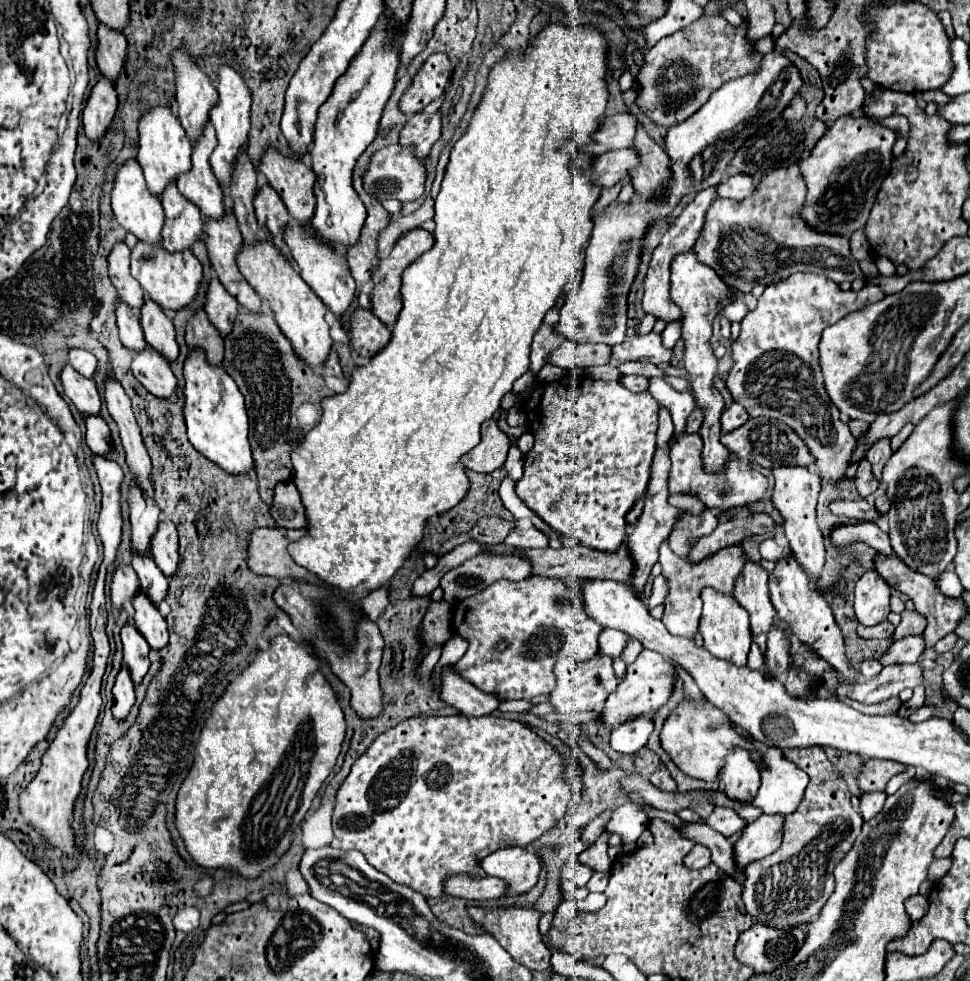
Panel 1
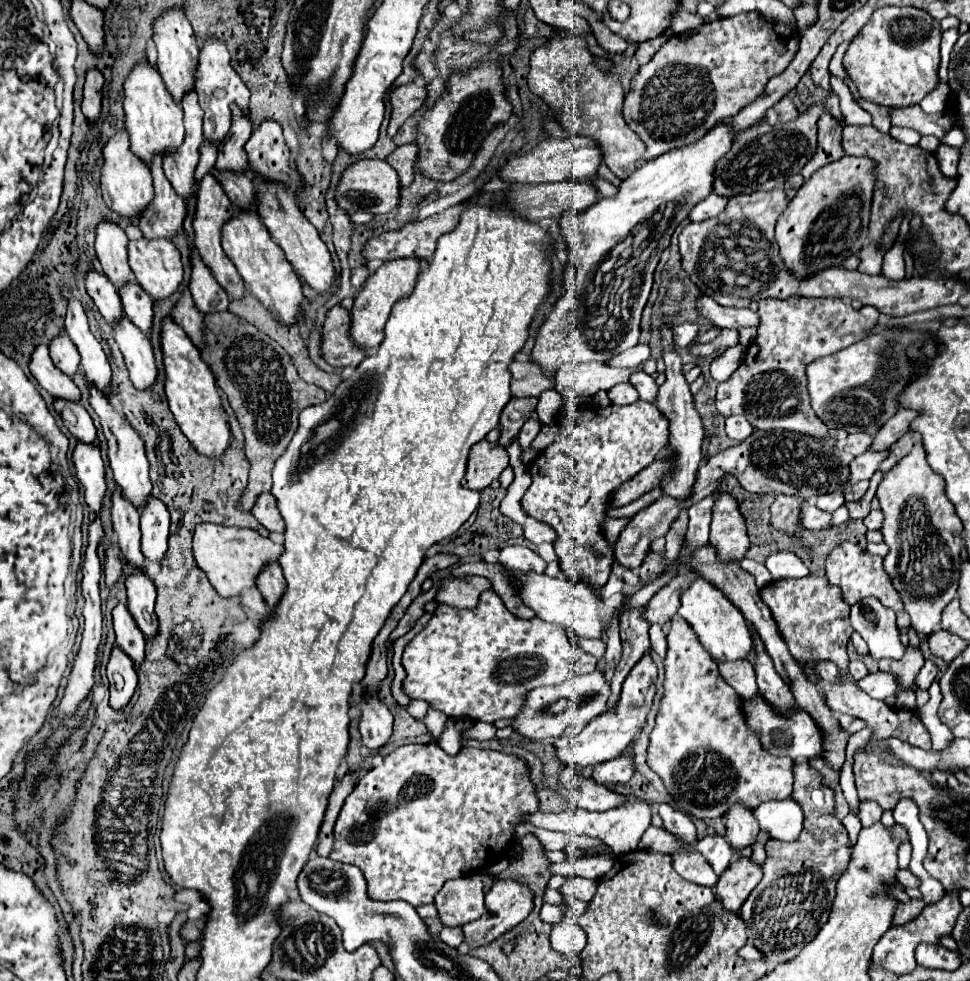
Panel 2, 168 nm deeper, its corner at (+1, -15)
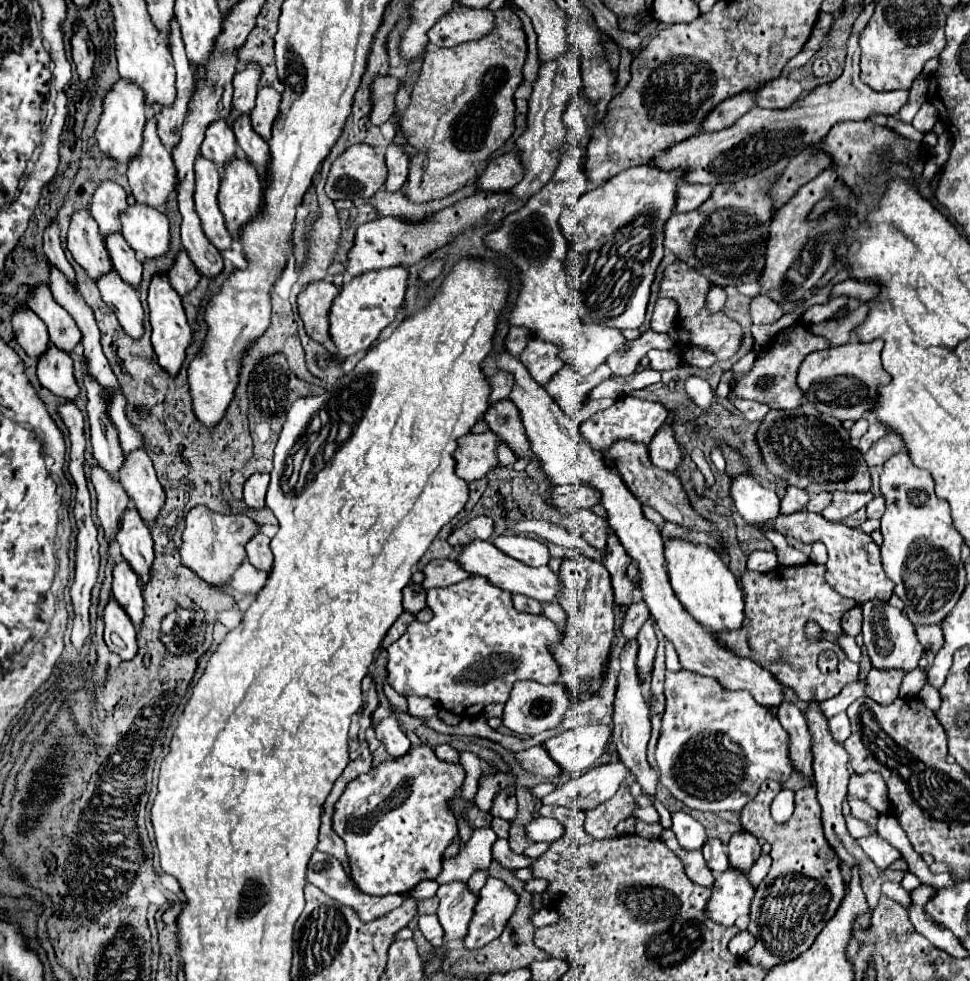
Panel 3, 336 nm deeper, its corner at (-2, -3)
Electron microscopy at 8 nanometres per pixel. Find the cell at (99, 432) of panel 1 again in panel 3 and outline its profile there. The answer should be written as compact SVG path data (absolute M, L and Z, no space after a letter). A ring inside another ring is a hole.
M49 344L47 352L39 356L37 378L41 386L49 388L55 396L63 400L75 400L79 394L79 386L73 378L73 360L55 344Z

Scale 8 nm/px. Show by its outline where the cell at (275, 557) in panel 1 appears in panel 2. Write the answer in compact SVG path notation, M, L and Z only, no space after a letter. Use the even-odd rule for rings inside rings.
M198 524L194 530L194 558L196 564L208 574L212 586L220 596L238 596L248 588L256 586L256 576L264 564L278 562L280 552L284 552L282 544L272 542L270 538L260 536L250 528L228 528L220 524Z

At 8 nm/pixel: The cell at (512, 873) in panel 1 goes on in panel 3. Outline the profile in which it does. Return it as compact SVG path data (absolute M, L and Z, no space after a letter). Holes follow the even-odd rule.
M487 876L487 884L481 890L475 916L463 940L465 948L477 950L495 940L503 932L507 920L511 918L515 904L517 904L515 892L509 890L505 882Z

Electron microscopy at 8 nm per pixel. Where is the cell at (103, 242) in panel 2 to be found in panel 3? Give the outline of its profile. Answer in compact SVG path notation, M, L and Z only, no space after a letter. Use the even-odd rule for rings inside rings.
M105 180L93 192L91 214L103 236L119 232L119 214L127 208L127 192L117 182Z

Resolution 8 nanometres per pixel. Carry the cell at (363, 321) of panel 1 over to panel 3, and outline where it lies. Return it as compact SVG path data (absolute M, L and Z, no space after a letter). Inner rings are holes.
M311 282L307 284L307 288L297 296L297 304L299 304L299 318L305 324L307 334L317 340L319 344L327 344L329 340L329 308L333 298L337 296L337 288L333 282Z

